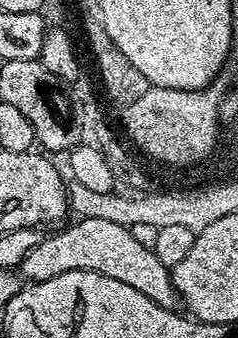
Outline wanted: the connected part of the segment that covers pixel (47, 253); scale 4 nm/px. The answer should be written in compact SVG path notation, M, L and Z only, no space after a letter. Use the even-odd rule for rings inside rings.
M82 218L73 223L73 226L50 238L43 237L26 256L22 274L29 283L54 280L54 276L62 276L62 272L98 272L102 276L110 276L110 280L122 280L122 284L142 292L142 296L150 296L150 300L162 308L181 309L180 293L172 283L171 269L162 264L150 248L145 248L129 227L93 218Z

